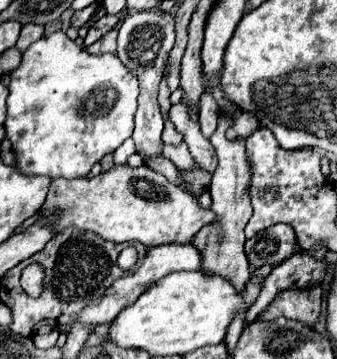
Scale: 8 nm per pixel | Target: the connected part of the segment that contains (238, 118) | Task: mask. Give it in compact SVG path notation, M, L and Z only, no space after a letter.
M235 112L233 116L233 128L229 128L229 138L247 138L251 130L259 126L257 118L251 112Z

